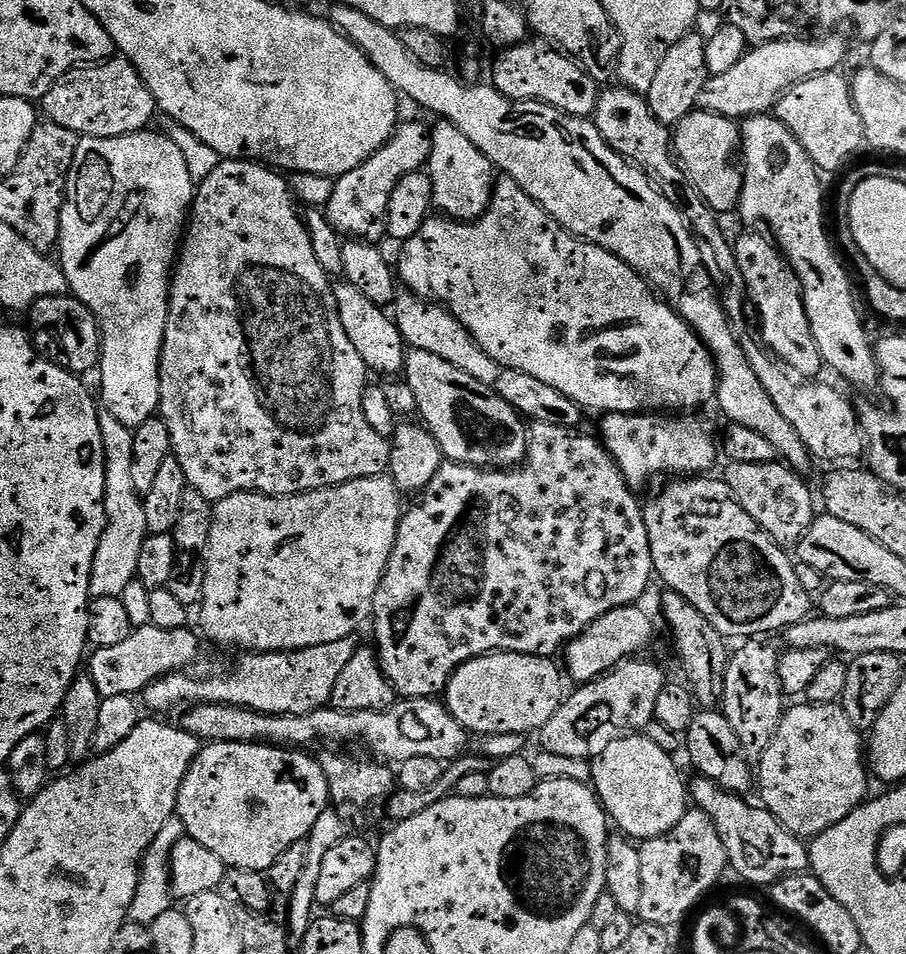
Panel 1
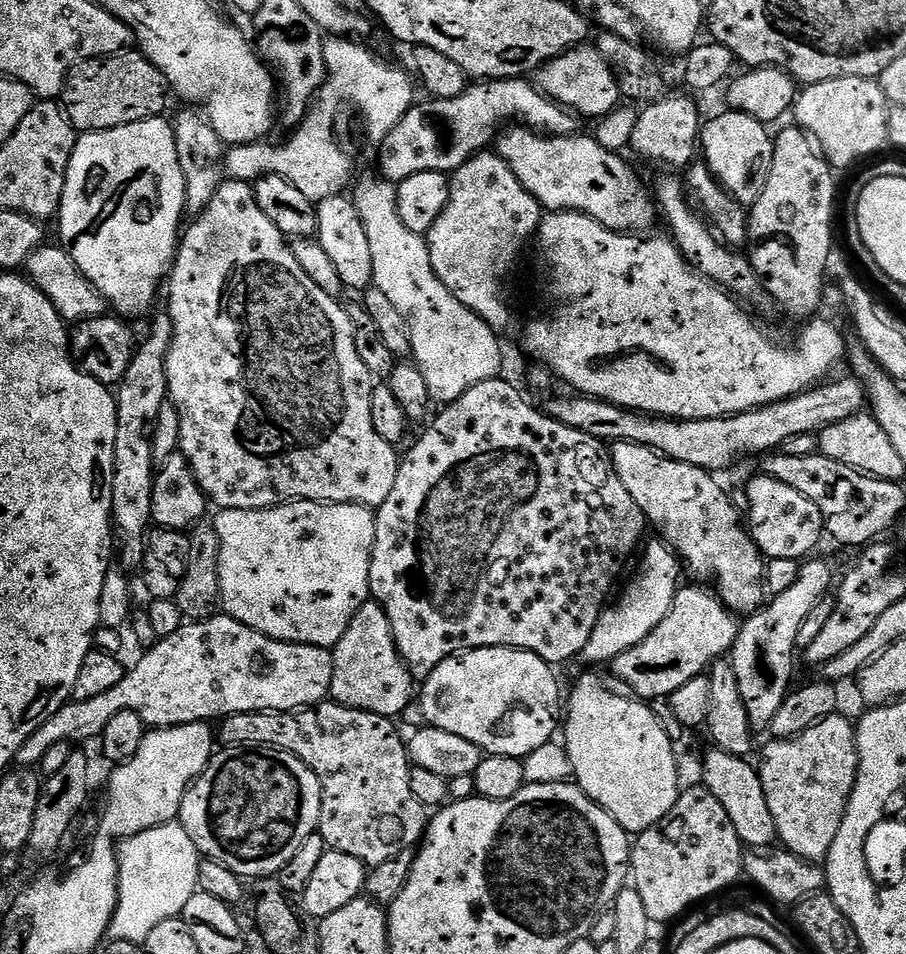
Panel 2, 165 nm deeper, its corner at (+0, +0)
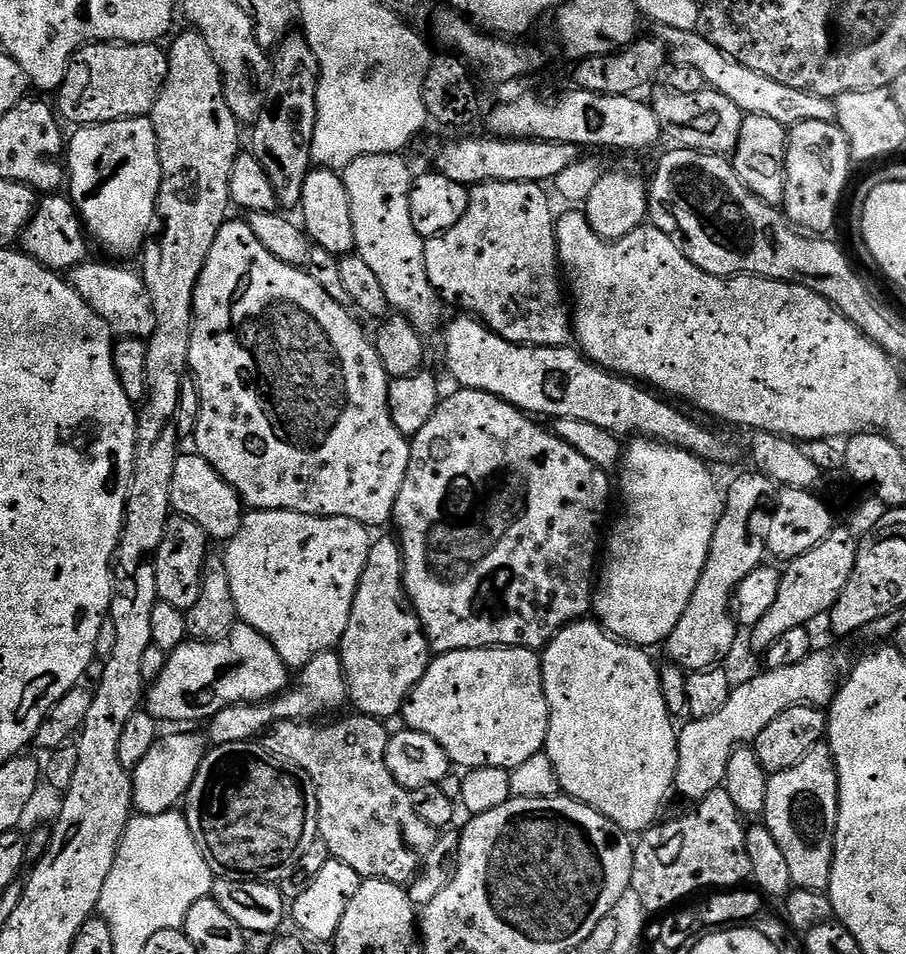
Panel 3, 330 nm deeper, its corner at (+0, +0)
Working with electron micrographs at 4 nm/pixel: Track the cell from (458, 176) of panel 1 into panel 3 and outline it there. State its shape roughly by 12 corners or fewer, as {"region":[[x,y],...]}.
{"region":[[530,182],[471,185],[424,241],[449,305],[562,348],[556,221]]}

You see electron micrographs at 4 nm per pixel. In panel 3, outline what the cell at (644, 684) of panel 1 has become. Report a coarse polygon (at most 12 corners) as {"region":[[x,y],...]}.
{"region":[[778,485],[729,488],[694,594],[666,641],[688,672],[736,644],[736,588],[765,563]]}

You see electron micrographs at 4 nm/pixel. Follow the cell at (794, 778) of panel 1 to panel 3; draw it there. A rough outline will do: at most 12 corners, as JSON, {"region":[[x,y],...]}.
{"region":[[827,743],[769,775],[762,822],[795,887],[827,889],[838,774]]}

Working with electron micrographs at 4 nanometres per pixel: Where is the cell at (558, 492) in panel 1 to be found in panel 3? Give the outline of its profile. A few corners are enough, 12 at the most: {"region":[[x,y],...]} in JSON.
{"region":[[489,392],[394,502],[433,653],[592,612],[609,473]]}

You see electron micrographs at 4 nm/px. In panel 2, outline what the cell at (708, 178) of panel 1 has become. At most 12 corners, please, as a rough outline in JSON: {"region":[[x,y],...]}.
{"region":[[727,110],[700,129],[703,163],[739,204],[766,190],[774,136]]}

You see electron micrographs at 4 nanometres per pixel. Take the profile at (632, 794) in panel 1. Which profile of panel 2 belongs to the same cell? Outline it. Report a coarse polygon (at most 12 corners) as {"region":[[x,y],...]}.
{"region":[[595,671],[566,700],[575,783],[629,834],[682,791],[651,707]]}

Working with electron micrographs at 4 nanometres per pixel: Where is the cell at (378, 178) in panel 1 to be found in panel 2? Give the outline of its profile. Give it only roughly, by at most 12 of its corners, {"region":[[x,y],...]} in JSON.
{"region":[[528,78],[414,103],[378,172],[454,173],[513,122],[571,136],[577,117]]}

